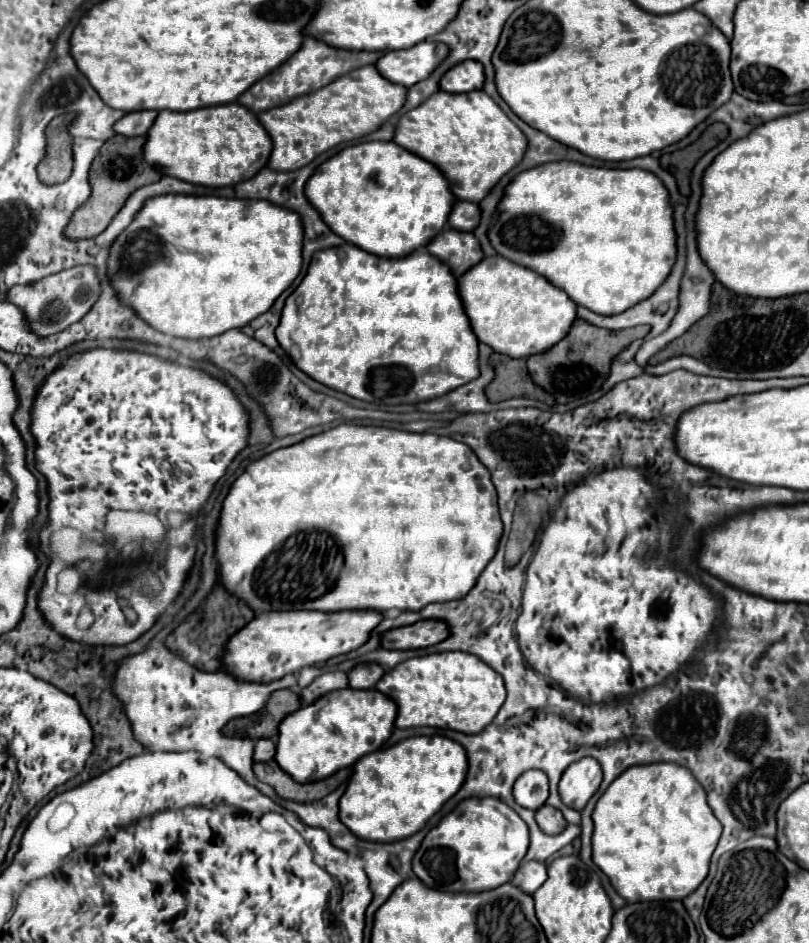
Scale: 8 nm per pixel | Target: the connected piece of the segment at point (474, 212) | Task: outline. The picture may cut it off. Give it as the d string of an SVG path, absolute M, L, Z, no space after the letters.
M456 201L450 213L450 225L458 231L474 231L480 223L480 205L468 201Z

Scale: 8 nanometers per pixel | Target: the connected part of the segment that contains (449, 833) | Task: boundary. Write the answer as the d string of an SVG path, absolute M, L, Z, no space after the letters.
M472 797L462 801L424 837L418 853L414 855L412 867L426 887L452 893L476 893L508 883L526 851L526 823L500 799Z

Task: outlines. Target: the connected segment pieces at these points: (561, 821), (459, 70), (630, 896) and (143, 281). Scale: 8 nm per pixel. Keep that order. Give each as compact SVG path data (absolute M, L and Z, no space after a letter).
M542 805L536 811L536 823L548 835L558 835L558 833L562 833L566 829L566 819L552 805Z
M466 61L442 77L440 89L448 93L470 93L482 89L484 85L484 67L478 61Z
M674 763L634 765L626 769L598 799L592 819L592 859L628 903L688 897L706 879L710 857L722 835L722 825L712 815L704 787L688 769Z
M162 195L146 201L142 207L142 213L134 217L134 223L120 235L120 239L114 241L114 247L110 249L110 263L108 263L108 277L112 281L112 287L130 303L150 327L184 339L202 339L202 337L214 337L230 329L240 329L250 319L266 313L274 301L292 285L292 281L298 277L302 269L302 239L304 239L304 227L302 219L296 211L282 209L270 201L264 199L226 199L226 197L214 197L214 195Z

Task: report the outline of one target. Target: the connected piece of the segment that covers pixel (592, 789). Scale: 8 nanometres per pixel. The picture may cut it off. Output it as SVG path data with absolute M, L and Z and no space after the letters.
M584 757L574 761L564 773L558 783L558 793L564 805L582 811L590 797L598 791L602 783L602 767L596 759Z

